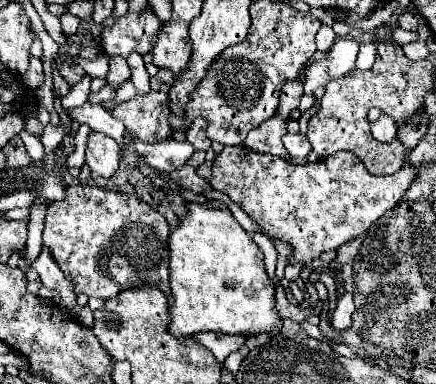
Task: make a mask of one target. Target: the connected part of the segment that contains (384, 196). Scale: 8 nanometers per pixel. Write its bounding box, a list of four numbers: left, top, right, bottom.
[208,146,418,264]

